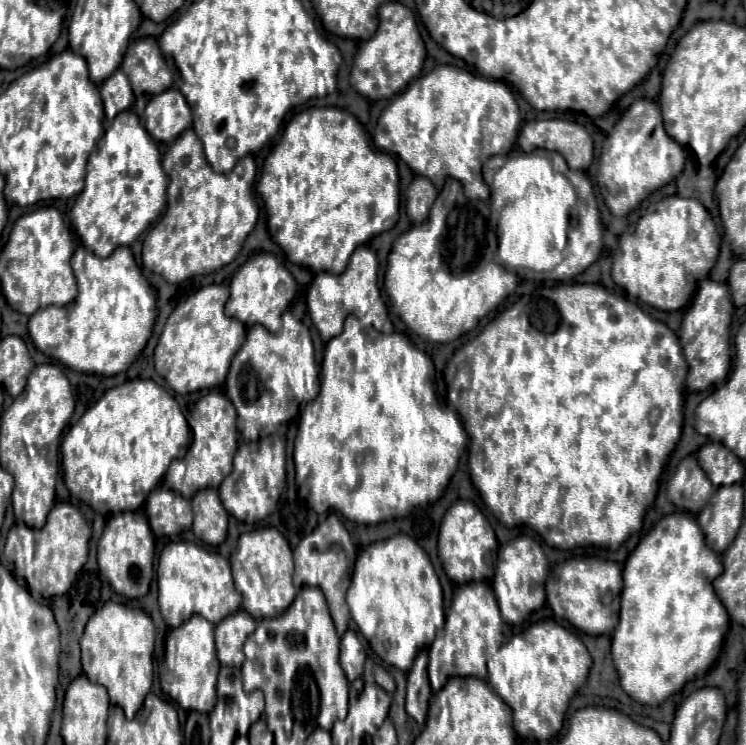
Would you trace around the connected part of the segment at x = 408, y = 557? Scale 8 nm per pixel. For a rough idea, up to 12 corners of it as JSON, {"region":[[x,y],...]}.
{"region":[[399,532],[363,548],[347,604],[407,672],[443,628],[439,578]]}

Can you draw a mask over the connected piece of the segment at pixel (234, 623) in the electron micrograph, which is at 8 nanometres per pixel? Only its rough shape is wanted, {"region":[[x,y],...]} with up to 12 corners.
{"region":[[239,610],[215,626],[217,658],[243,664],[255,620]]}

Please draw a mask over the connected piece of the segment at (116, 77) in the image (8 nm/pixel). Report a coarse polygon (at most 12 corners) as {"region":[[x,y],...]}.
{"region":[[121,68],[99,86],[105,116],[133,104],[133,92]]}

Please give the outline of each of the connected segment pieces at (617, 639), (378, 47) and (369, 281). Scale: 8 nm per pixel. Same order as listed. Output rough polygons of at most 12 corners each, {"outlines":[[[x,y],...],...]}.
{"outlines":[[[685,514],[623,568],[611,656],[661,704],[703,676],[729,626],[719,556]],[[379,8],[377,32],[353,60],[351,86],[393,98],[421,74],[413,12]],[[359,246],[343,274],[317,274],[307,293],[327,342],[349,314],[379,302],[375,250]]]}

